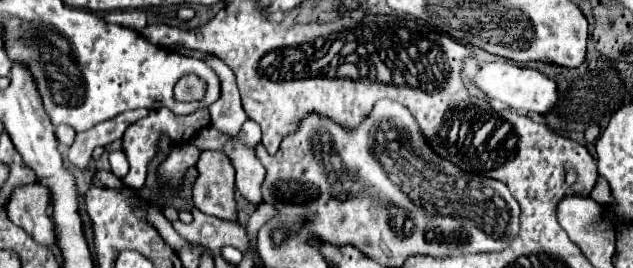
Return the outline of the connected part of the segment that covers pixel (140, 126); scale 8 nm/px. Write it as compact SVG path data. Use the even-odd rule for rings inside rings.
M168 107L154 109L154 111L150 111L148 117L144 117L144 119L140 119L140 121L132 123L132 125L126 129L124 139L122 139L122 141L124 141L124 153L126 153L128 161L130 161L130 171L128 171L128 175L122 179L122 183L124 183L126 187L130 187L130 189L139 190L144 187L144 181L146 181L147 177L148 161L160 151L158 143L160 143L160 137L162 137L162 135L170 137L174 143L188 143L188 141L196 135L196 131L200 131L200 127L206 127L206 125L208 125L208 123L200 125L200 111L190 113L190 115L176 117Z

